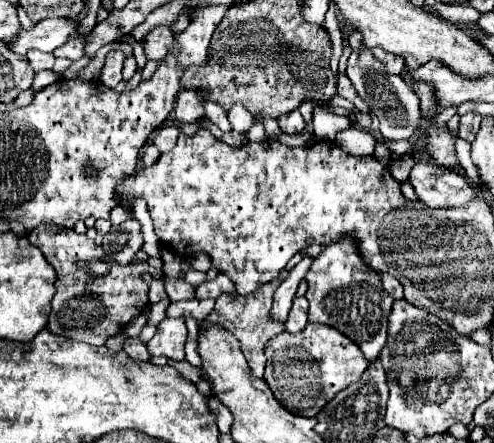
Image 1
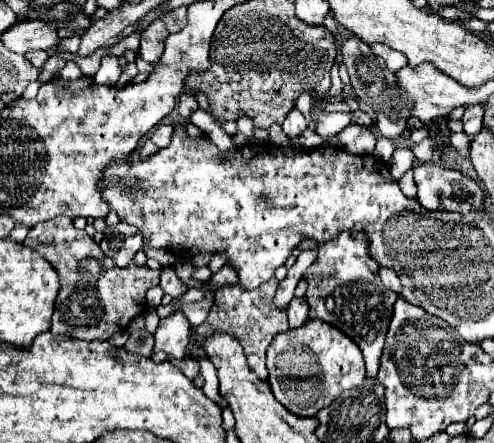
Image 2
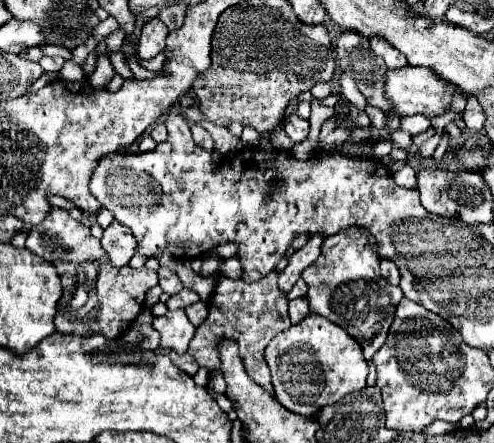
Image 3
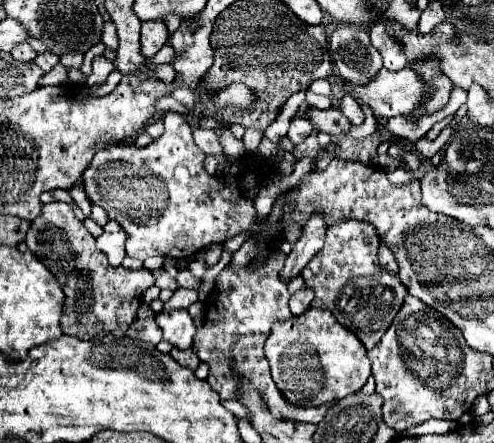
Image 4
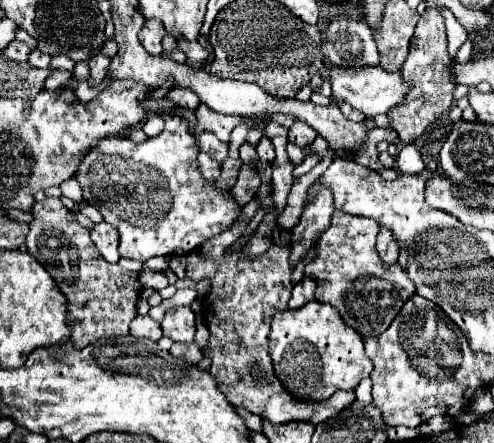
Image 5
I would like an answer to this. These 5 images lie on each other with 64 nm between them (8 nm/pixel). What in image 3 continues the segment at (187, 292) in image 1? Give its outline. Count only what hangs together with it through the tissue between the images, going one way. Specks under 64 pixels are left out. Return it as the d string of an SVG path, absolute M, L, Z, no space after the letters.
M160 268L160 286L162 286L162 290L168 292L170 296L178 294L178 292L184 288L182 282L180 282L180 278L178 278L172 270L168 270L168 268Z

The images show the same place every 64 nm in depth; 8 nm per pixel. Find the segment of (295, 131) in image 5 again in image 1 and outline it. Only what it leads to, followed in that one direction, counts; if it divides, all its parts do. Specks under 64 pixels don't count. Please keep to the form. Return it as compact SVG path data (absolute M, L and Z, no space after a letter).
M294 110L294 112L290 112L288 116L280 116L278 126L280 126L280 130L286 132L286 134L300 134L300 132L304 130L306 122L304 122L302 114L300 114L298 110Z

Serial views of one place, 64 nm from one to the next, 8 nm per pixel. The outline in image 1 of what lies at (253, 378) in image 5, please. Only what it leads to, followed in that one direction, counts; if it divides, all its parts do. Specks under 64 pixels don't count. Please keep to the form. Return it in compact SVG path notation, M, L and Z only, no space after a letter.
M276 278L276 280L272 280L272 282L264 284L264 286L260 286L256 292L252 292L252 294L248 294L248 296L222 294L222 296L216 300L214 310L210 312L208 322L206 322L206 324L218 324L218 326L222 326L222 328L226 328L228 332L232 332L232 334L238 338L240 348L242 348L242 352L244 352L244 356L246 356L246 362L248 362L248 366L250 366L250 370L252 370L254 376L264 374L264 366L266 366L264 346L266 346L266 342L268 342L272 336L284 332L284 324L282 324L282 322L270 320L272 294L274 294L276 288L280 286L280 282L282 282L282 280Z

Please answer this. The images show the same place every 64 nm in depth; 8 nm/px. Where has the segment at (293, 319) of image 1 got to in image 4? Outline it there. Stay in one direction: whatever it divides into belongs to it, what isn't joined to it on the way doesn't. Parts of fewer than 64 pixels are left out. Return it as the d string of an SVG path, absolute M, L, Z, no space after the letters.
M304 288L300 292L296 292L292 298L290 298L290 312L292 316L300 316L306 312L306 308L310 306L312 302L312 290L310 288Z

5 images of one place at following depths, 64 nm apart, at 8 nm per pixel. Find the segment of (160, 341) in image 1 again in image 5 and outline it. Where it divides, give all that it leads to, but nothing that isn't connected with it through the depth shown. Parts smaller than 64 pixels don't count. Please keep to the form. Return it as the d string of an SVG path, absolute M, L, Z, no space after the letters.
M188 306L168 310L160 326L162 326L164 336L172 338L174 342L182 342L182 344L194 342L196 324L194 324L194 312Z

